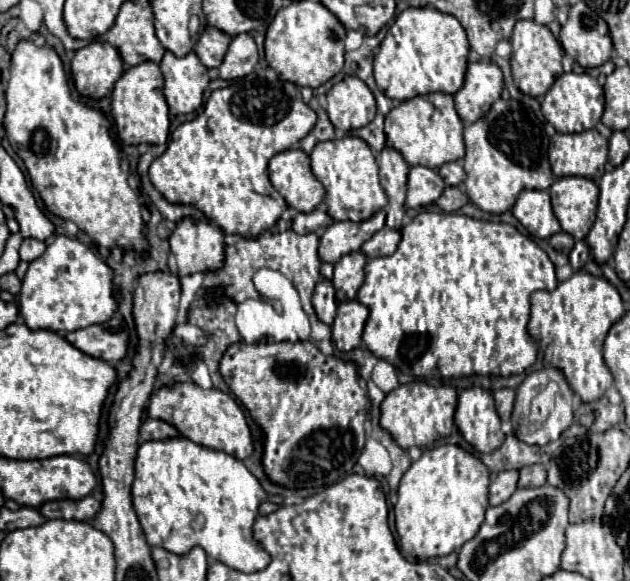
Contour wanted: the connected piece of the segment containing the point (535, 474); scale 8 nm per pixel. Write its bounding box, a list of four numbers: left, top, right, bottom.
[517,465,545,487]

